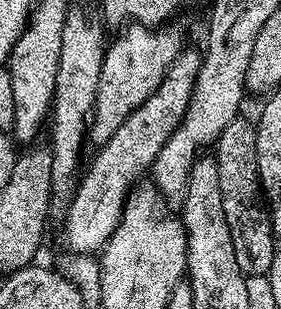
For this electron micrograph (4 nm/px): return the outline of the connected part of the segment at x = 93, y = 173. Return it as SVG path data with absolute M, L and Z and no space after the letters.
M190 47L183 48L168 67L160 85L128 115L128 119L124 119L124 123L120 123L120 127L116 127L112 139L108 139L108 143L97 150L94 162L87 169L85 166L80 184L65 210L66 230L62 235L71 254L93 254L101 250L106 240L114 234L127 197L139 184L138 179L153 170L156 155L160 155L160 147L168 143L184 119L201 66L202 53Z

